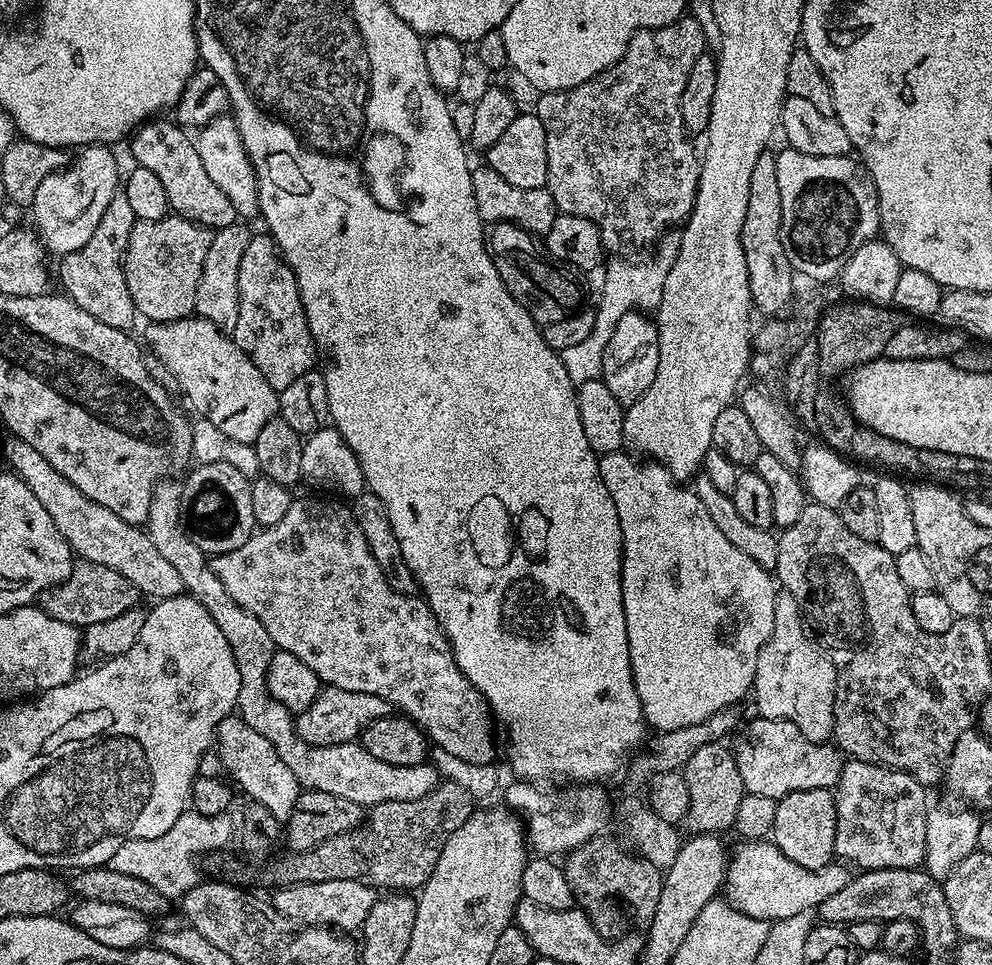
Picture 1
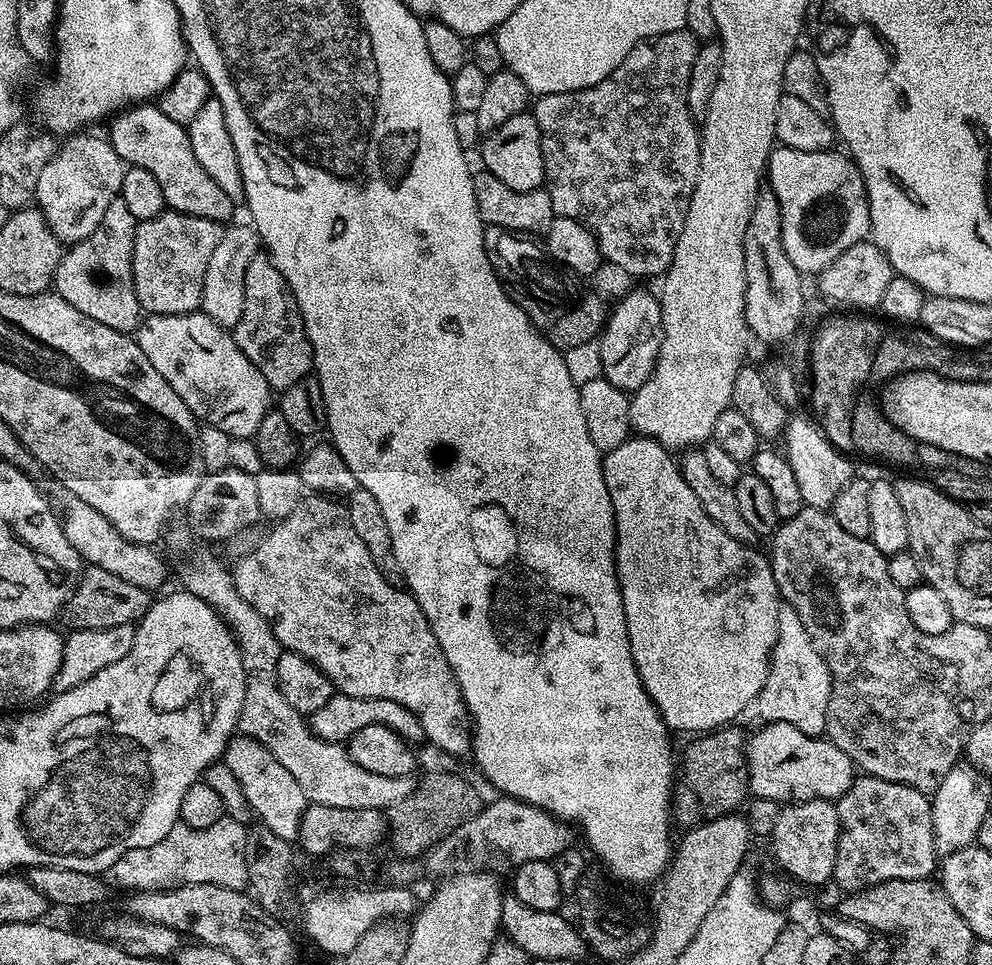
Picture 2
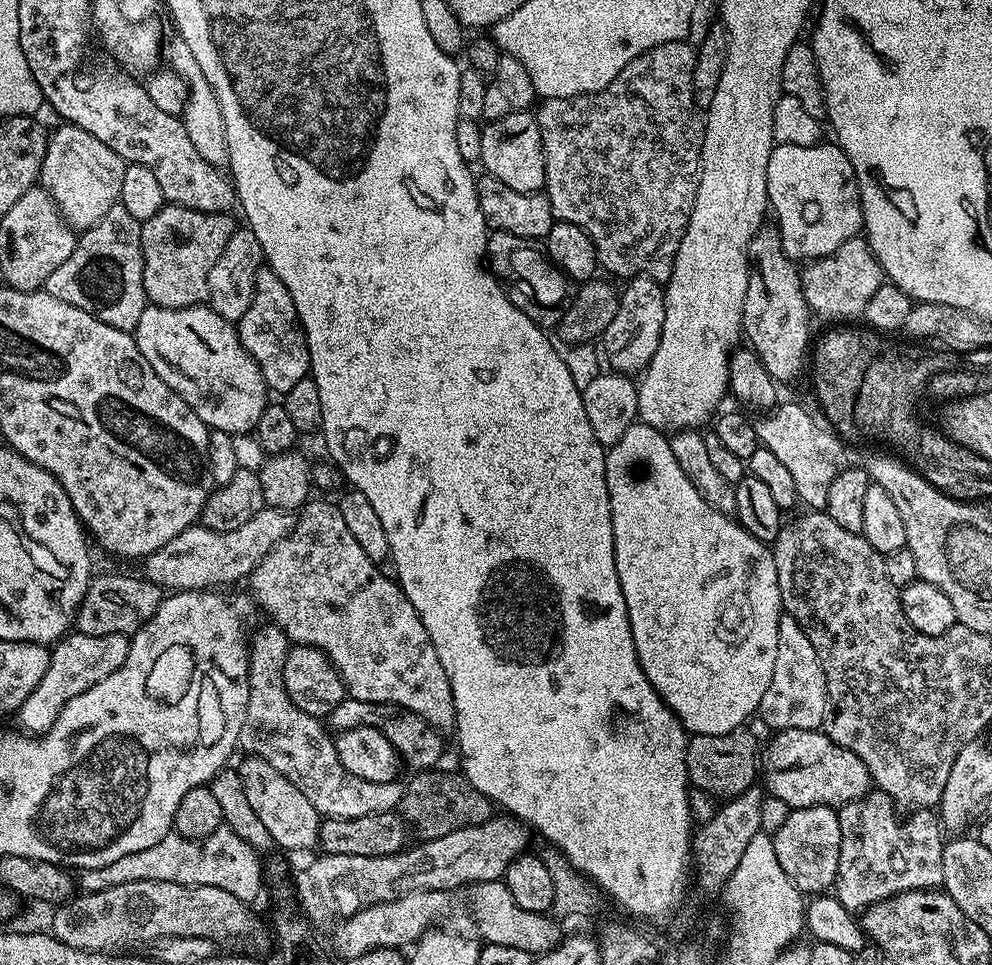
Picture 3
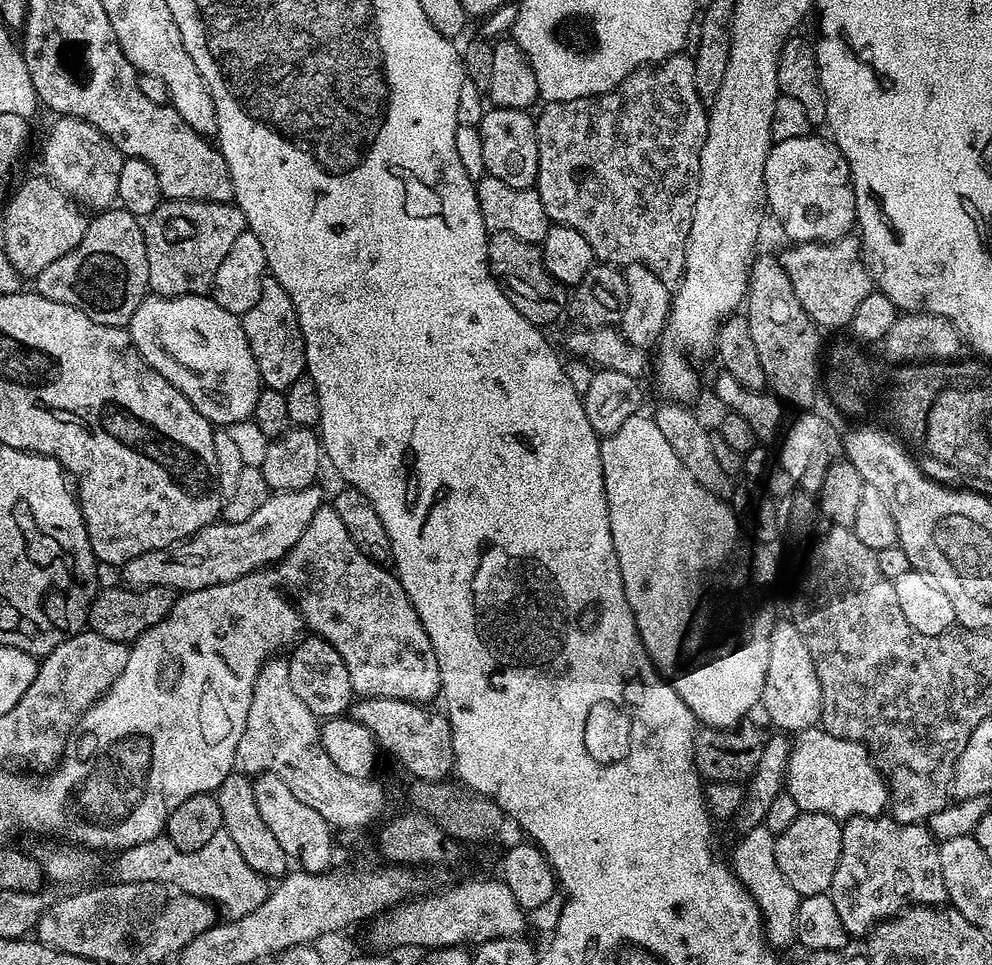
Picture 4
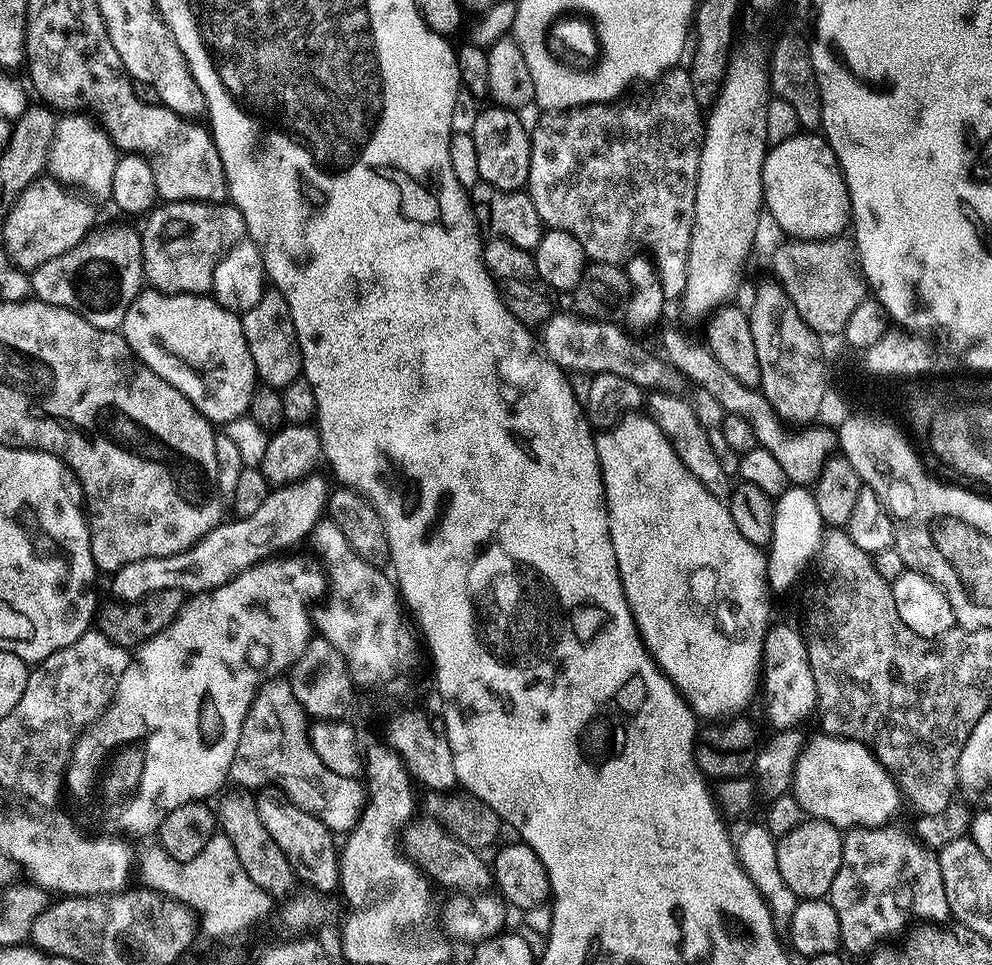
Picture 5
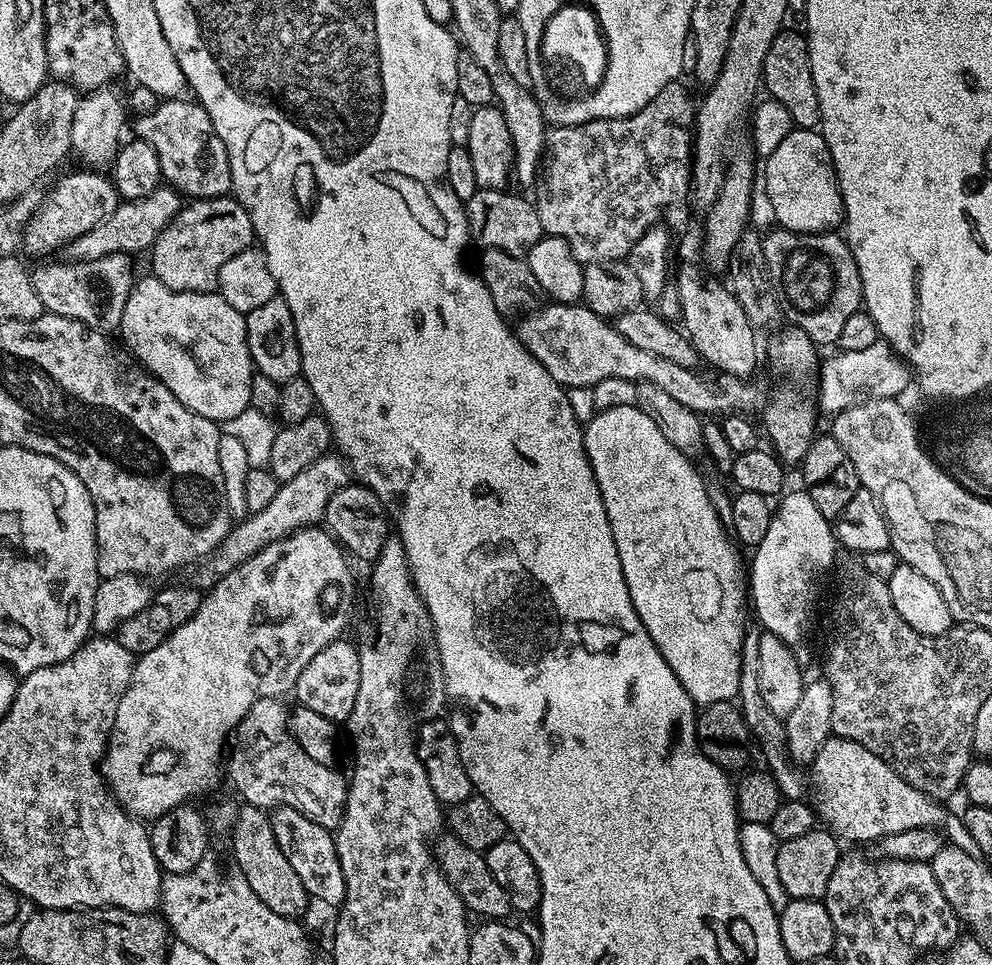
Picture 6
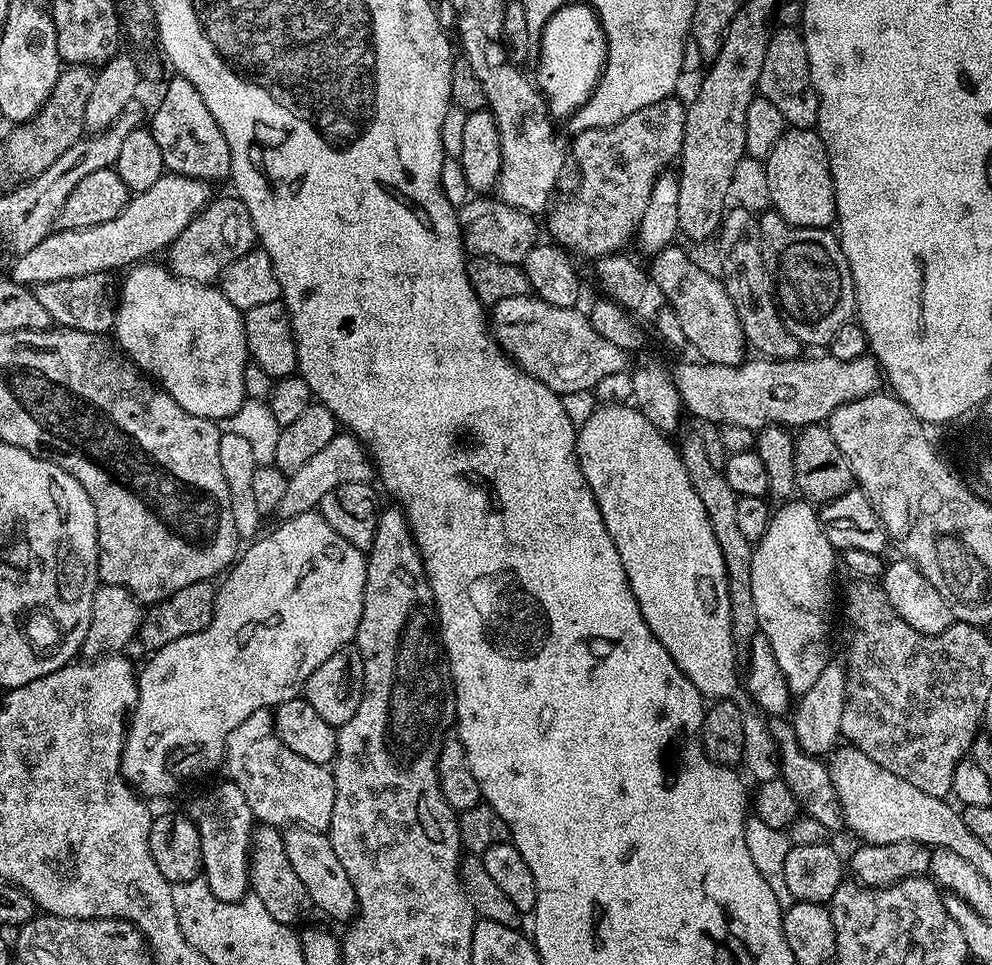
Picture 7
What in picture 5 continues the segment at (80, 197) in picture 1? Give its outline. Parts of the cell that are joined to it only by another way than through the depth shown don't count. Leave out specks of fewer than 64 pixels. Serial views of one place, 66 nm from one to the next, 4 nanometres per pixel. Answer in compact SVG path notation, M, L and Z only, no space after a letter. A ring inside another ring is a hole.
M64 114L56 123L56 137L48 155L47 171L60 183L83 190L89 197L111 197L118 149L111 136L88 114Z

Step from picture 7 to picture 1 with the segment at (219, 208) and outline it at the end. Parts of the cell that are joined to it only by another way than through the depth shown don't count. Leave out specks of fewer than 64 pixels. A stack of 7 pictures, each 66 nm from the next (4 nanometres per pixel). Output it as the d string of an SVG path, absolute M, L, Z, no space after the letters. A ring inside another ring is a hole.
M169 214L161 220L137 220L130 230L130 242L124 255L126 290L134 302L137 313L145 321L169 324L187 320L196 311L198 278L202 278L202 262L210 250L213 229L190 222L186 218Z

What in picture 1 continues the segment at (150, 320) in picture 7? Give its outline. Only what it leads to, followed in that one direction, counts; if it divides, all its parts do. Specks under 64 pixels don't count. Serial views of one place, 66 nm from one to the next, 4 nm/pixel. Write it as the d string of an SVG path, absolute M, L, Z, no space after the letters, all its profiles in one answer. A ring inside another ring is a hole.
M199 318L169 324L149 323L148 344L155 359L164 365L165 373L176 379L197 417L214 422L228 441L255 444L262 426L277 419L280 397L258 374L258 366L246 358L231 335L218 326Z

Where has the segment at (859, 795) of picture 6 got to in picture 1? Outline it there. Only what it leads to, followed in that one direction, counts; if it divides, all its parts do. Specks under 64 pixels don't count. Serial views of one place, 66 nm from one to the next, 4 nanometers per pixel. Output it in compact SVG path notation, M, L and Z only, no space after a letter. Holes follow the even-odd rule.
M756 718L749 726L744 741L735 745L734 751L745 792L763 794L776 801L794 790L835 789L842 767L841 753L831 743L814 742L806 738L794 722L785 720Z

